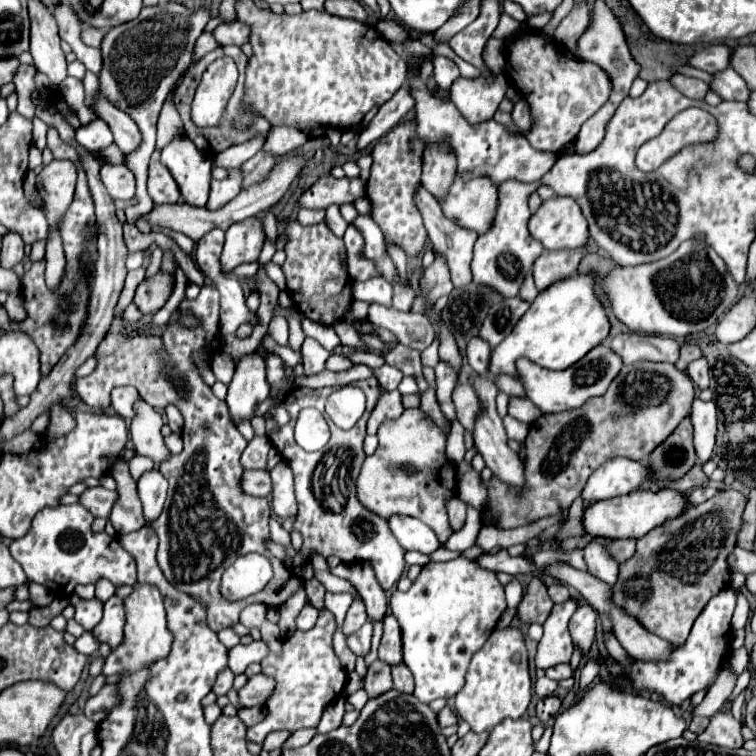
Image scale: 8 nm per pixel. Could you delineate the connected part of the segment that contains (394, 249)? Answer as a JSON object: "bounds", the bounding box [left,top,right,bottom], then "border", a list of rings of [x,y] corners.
{"bounds":[388,243,408,281],"border":[[[388,243],[388,253],[390,253],[390,257],[394,259],[394,263],[398,263],[396,267],[398,267],[400,277],[402,277],[404,281],[408,281],[408,277],[406,277],[406,261],[408,261],[406,253],[404,253],[396,243]]]}

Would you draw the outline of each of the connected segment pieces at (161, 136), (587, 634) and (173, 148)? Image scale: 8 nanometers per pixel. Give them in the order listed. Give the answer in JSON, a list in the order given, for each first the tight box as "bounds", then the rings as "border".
[{"bounds":[156,97,187,147],"border":[[[168,97],[168,101],[164,103],[164,107],[160,111],[160,119],[157,121],[156,145],[165,147],[176,135],[187,136],[184,127],[182,127],[182,119],[172,103],[172,97]]]},{"bounds":[570,603,596,653],"border":[[[580,603],[570,619],[572,641],[586,653],[596,637],[596,611],[588,603]]]},{"bounds":[162,137,212,207],"border":[[[176,137],[166,149],[162,149],[162,163],[176,179],[184,203],[204,207],[212,181],[212,157],[202,155],[190,139]]]}]

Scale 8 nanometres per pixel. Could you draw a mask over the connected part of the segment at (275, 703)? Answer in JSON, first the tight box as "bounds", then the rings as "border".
{"bounds":[246,609,346,745],"border":[[[324,609],[320,611],[320,617],[316,625],[310,631],[296,631],[288,641],[282,645],[282,655],[270,653],[260,665],[262,671],[276,679],[274,695],[268,699],[268,717],[250,727],[246,741],[262,745],[266,735],[278,729],[304,729],[304,727],[316,727],[324,709],[328,707],[334,697],[338,697],[346,685],[346,671],[342,669],[334,649],[332,649],[332,635],[336,631],[334,615]]]}

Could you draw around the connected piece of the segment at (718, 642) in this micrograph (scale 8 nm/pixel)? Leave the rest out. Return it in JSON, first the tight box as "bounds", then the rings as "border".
{"bounds":[626,591,736,703],"border":[[[720,591],[698,615],[684,647],[676,647],[672,659],[666,663],[634,661],[634,667],[626,667],[626,675],[632,681],[634,691],[656,691],[666,697],[668,703],[682,703],[698,689],[704,689],[714,677],[728,649],[728,625],[736,607],[734,591]]]}

